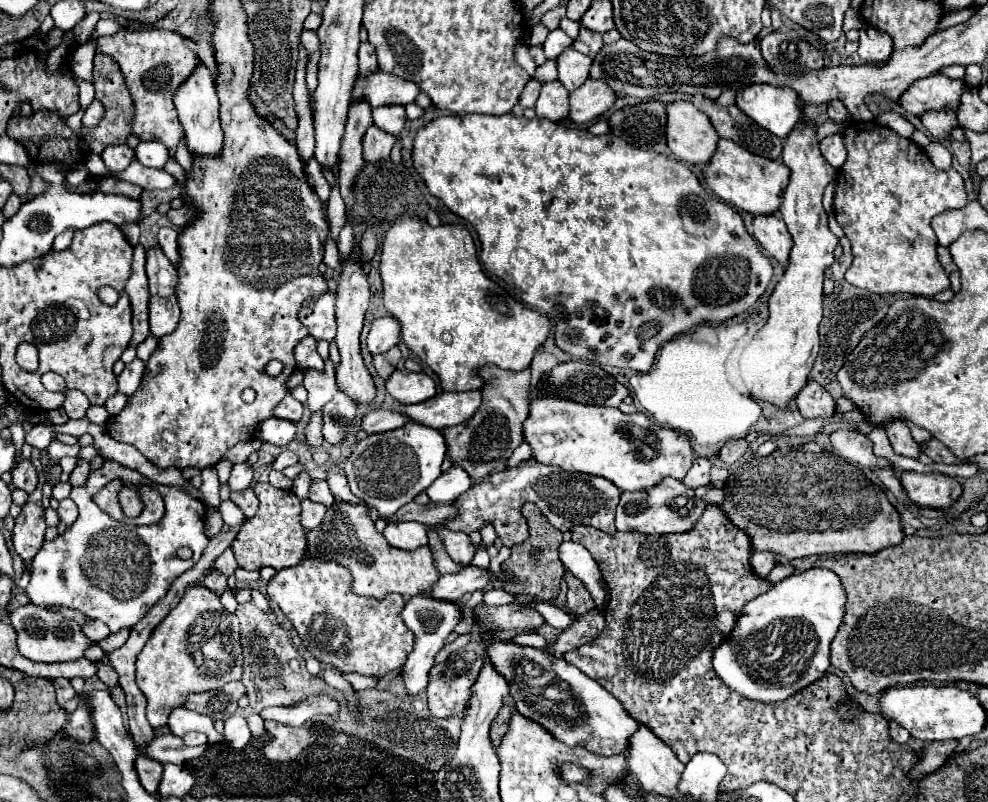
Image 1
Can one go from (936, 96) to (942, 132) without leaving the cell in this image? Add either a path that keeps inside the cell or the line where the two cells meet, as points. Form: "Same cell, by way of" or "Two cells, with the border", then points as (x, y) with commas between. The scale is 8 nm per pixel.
Two cells, with the border (920, 117), (927, 111), (943, 110), (947, 107), (949, 109), (954, 109), (955, 111), (957, 111)

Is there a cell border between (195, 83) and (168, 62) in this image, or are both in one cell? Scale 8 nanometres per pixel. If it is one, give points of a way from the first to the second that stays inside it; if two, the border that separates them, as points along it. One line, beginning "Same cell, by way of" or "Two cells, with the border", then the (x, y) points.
Two cells, with the border (178, 119), (177, 110), (173, 103), (173, 95), (179, 88), (179, 85), (184, 82), (185, 77), (188, 77), (189, 73), (193, 72), (199, 61)

